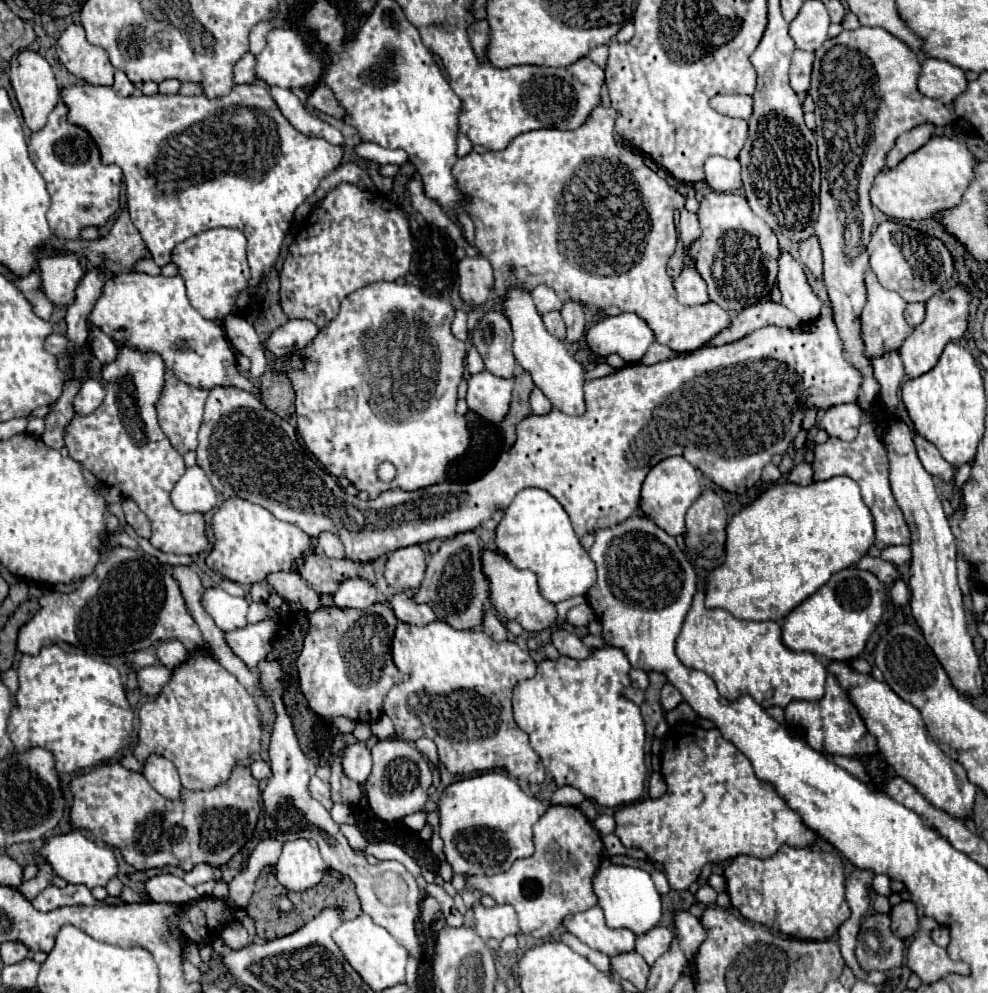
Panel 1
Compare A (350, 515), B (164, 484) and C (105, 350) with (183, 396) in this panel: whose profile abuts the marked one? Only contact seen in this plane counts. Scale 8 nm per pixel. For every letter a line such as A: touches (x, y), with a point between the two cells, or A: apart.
A: touches (201, 423)
B: touches (158, 420)
C: apart

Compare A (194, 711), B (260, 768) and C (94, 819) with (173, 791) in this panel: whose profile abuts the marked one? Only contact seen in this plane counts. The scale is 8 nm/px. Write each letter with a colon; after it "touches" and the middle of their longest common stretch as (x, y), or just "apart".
A: touches (171, 762)
B: apart
C: touches (159, 792)

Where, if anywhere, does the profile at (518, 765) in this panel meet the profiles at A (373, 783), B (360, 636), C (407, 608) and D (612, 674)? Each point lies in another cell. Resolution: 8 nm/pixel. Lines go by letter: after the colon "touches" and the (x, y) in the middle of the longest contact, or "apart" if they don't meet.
A: touches (404, 740)
B: touches (395, 666)
C: touches (416, 624)
D: touches (519, 726)

